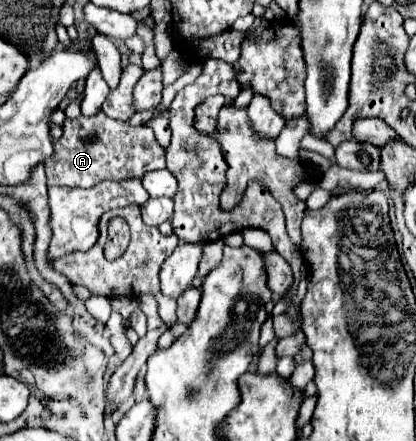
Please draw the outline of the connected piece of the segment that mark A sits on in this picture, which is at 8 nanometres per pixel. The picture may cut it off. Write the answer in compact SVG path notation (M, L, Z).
M102 109L92 115L80 115L76 119L66 117L62 123L62 137L56 139L54 153L44 163L48 175L48 187L94 187L106 179L142 177L152 169L166 167L166 155L156 135L146 125L132 127L126 121L108 117Z

